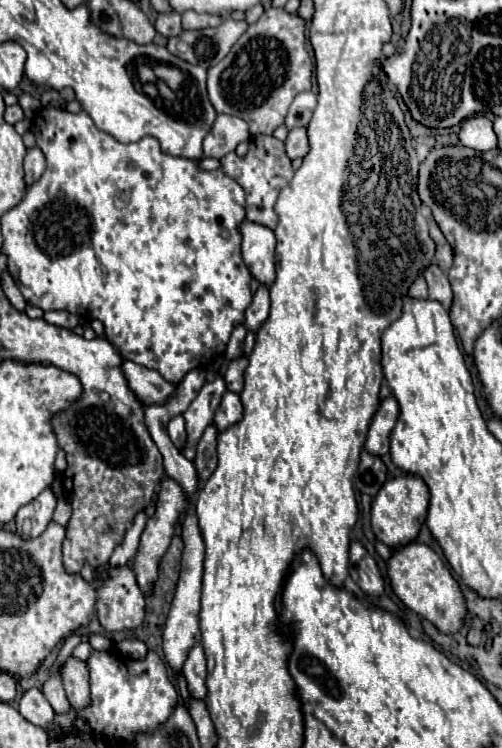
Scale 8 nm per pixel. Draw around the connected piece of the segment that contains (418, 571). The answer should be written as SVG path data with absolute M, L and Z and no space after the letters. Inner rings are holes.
M410 542L406 546L394 548L386 566L388 566L390 586L392 586L394 594L404 602L406 608L410 608L416 614L420 614L422 618L430 620L440 632L448 634L448 632L460 630L464 614L466 614L464 596L462 596L456 580L448 572L448 568L444 566L444 562L432 548L428 548L426 544L420 544L420 542Z

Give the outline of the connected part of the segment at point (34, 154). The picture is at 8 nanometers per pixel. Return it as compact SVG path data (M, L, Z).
M30 148L26 152L26 158L24 158L24 172L26 172L26 184L30 186L32 182L36 182L42 172L46 168L46 162L44 162L44 154L40 148Z

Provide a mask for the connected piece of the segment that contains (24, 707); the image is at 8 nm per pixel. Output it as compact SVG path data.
M30 688L22 694L22 698L18 702L18 712L28 722L32 722L34 726L40 726L40 728L46 728L54 718L54 710L48 704L48 700L44 698L40 688Z

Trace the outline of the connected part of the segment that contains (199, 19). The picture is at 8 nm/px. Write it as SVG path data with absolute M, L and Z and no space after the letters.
M184 12L182 14L182 28L184 30L200 30L200 28L216 28L222 24L222 16L216 14L200 14L200 12Z

